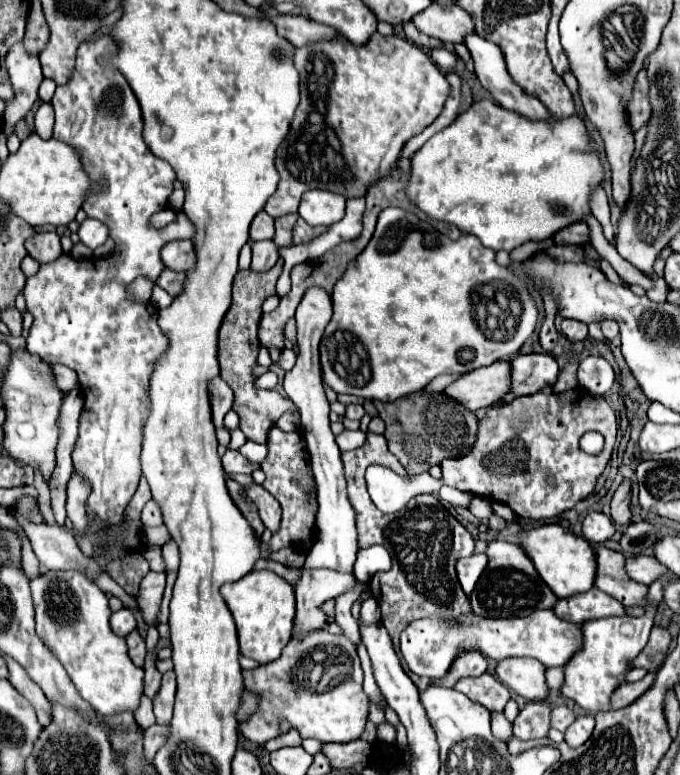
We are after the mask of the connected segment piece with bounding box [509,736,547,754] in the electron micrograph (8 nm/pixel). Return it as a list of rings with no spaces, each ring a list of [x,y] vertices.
[[[515,736],[511,738],[511,742],[509,742],[509,752],[511,754],[519,754],[519,752],[523,752],[523,750],[529,750],[529,748],[533,748],[533,746],[541,746],[541,744],[545,744],[545,740],[547,738],[541,738],[541,740],[529,740],[529,742],[523,742],[523,740],[517,740]]]

